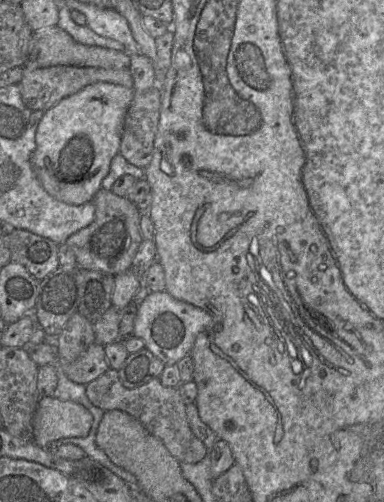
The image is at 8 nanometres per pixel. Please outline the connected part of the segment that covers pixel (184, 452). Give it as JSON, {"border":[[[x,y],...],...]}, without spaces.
{"border":[[[109,368],[86,385],[86,393],[90,401],[104,411],[121,410],[132,415],[152,435],[160,439],[180,463],[198,463],[209,453],[189,425],[186,404],[178,388],[164,386],[160,378],[152,379],[140,387],[131,389],[122,384],[118,370]]]}

